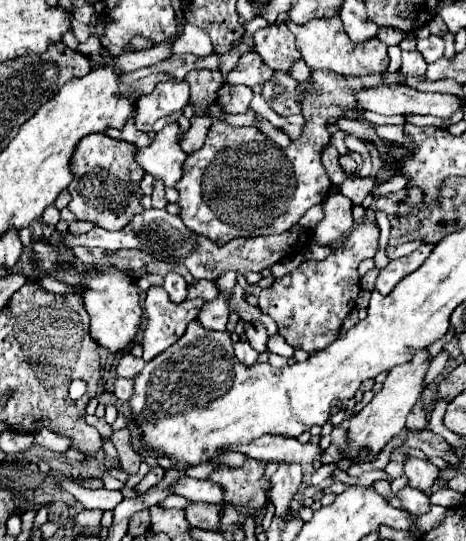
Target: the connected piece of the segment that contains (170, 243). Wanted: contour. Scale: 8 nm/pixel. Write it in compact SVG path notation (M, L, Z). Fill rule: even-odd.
M145 210L139 212L123 230L119 232L109 232L101 226L95 226L91 232L75 236L69 234L67 238L63 238L61 248L71 248L71 246L85 246L85 248L103 248L103 250L119 250L119 248L137 248L143 252L149 252L155 260L163 260L163 262L175 262L175 264L183 264L187 266L187 270L191 272L191 276L195 280L215 280L219 276L223 276L225 272L233 270L239 274L247 274L247 272L261 272L265 268L271 268L273 264L277 264L279 260L287 258L289 254L297 252L297 244L299 250L307 244L309 240L309 230L295 224L289 232L283 232L281 236L257 236L257 238L237 238L231 240L223 246L213 244L211 240L207 240L205 236L197 236L193 230L189 230L179 216L169 214L165 210Z

